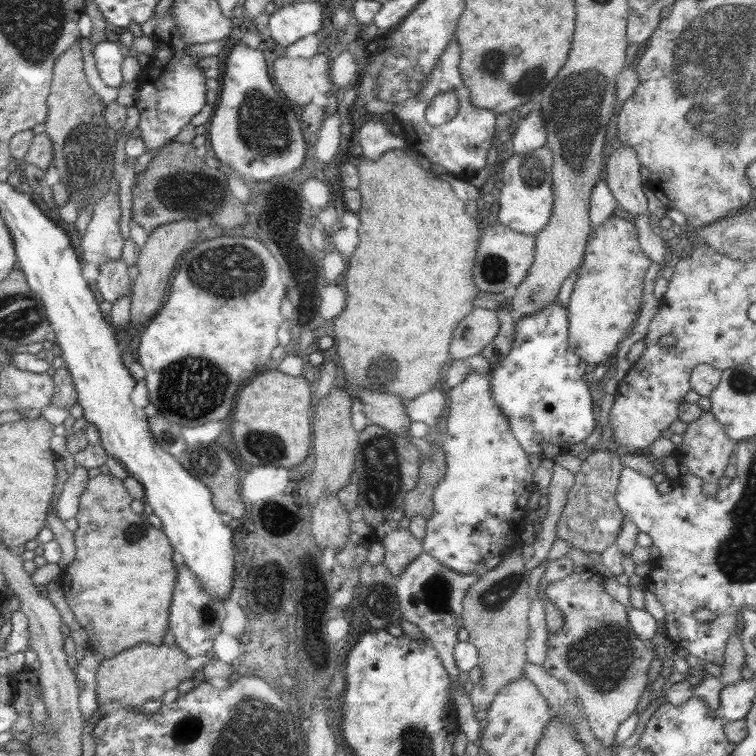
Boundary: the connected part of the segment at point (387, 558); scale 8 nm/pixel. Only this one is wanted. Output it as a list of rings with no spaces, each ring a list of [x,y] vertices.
[[[406,528],[387,530],[386,536],[380,540],[385,548],[383,566],[398,579],[420,553],[423,552],[418,538],[414,538]]]

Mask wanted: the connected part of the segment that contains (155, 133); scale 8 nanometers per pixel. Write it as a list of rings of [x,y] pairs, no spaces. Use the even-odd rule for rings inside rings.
[[[169,7],[164,14],[158,17],[152,13],[148,22],[141,24],[142,34],[148,36],[154,43],[154,56],[151,57],[147,68],[142,68],[136,80],[139,84],[140,97],[135,102],[135,108],[140,112],[139,130],[140,137],[144,140],[148,152],[158,152],[162,146],[171,143],[178,132],[191,118],[196,116],[204,105],[208,86],[204,71],[198,67],[198,62],[203,60],[198,56],[191,56],[186,52],[191,44],[184,41],[184,35],[178,31],[176,15]]]

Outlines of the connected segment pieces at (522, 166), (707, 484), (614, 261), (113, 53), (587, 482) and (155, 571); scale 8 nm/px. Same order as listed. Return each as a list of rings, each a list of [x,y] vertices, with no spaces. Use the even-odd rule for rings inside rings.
[[[544,146],[531,155],[513,154],[510,160],[506,160],[502,166],[502,190],[500,190],[500,210],[496,216],[497,222],[504,224],[522,234],[535,236],[550,220],[553,208],[553,178],[552,178],[552,154]]]
[[[704,412],[699,420],[688,424],[684,434],[683,442],[674,448],[673,456],[686,466],[688,474],[694,474],[702,480],[702,494],[704,496],[714,496],[720,490],[720,479],[724,476],[724,470],[730,462],[730,455],[734,453],[734,444],[728,439],[721,425],[716,421],[712,412]]]
[[[620,212],[591,228],[569,311],[569,350],[587,364],[608,363],[640,314],[646,271],[652,264],[640,248],[635,223]]]
[[[104,40],[93,47],[96,68],[100,78],[110,88],[120,88],[122,85],[122,61],[124,55],[118,48],[118,43]]]
[[[613,448],[594,449],[582,457],[580,471],[576,472],[575,483],[556,524],[557,538],[586,552],[602,553],[615,544],[626,517],[615,498],[622,467],[620,456]]]
[[[102,473],[89,478],[75,516],[78,522],[78,529],[73,532],[75,557],[63,568],[59,581],[74,618],[86,631],[88,648],[101,654],[104,659],[142,643],[160,646],[169,630],[168,610],[172,588],[175,588],[177,580],[177,555],[162,529],[153,527],[145,516],[132,511],[132,500],[122,479]]]

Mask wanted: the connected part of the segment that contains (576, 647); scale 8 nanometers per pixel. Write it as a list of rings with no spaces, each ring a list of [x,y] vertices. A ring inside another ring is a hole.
[[[588,569],[582,574],[572,572],[565,578],[554,580],[544,587],[545,594],[560,609],[564,625],[558,632],[547,636],[546,664],[542,668],[550,676],[565,682],[577,694],[585,720],[594,736],[604,746],[613,746],[618,727],[636,710],[636,704],[646,692],[650,662],[654,660],[655,651],[647,642],[636,637],[628,620],[628,607],[616,601],[606,590],[606,574],[598,574]]]

